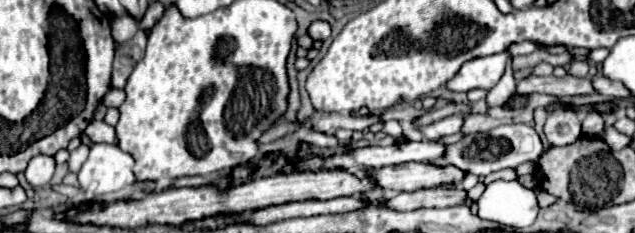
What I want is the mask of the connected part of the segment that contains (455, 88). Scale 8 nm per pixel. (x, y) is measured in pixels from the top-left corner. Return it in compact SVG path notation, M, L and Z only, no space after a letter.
M531 40L511 44L507 50L499 52L499 54L481 56L481 58L473 58L473 60L465 62L461 66L461 70L445 84L445 88L451 92L467 92L471 88L491 90L499 82L499 78L503 76L509 58L513 58L517 54L531 54L535 50L547 50L551 54L563 54L567 50L567 46L543 46L543 44L537 44Z

